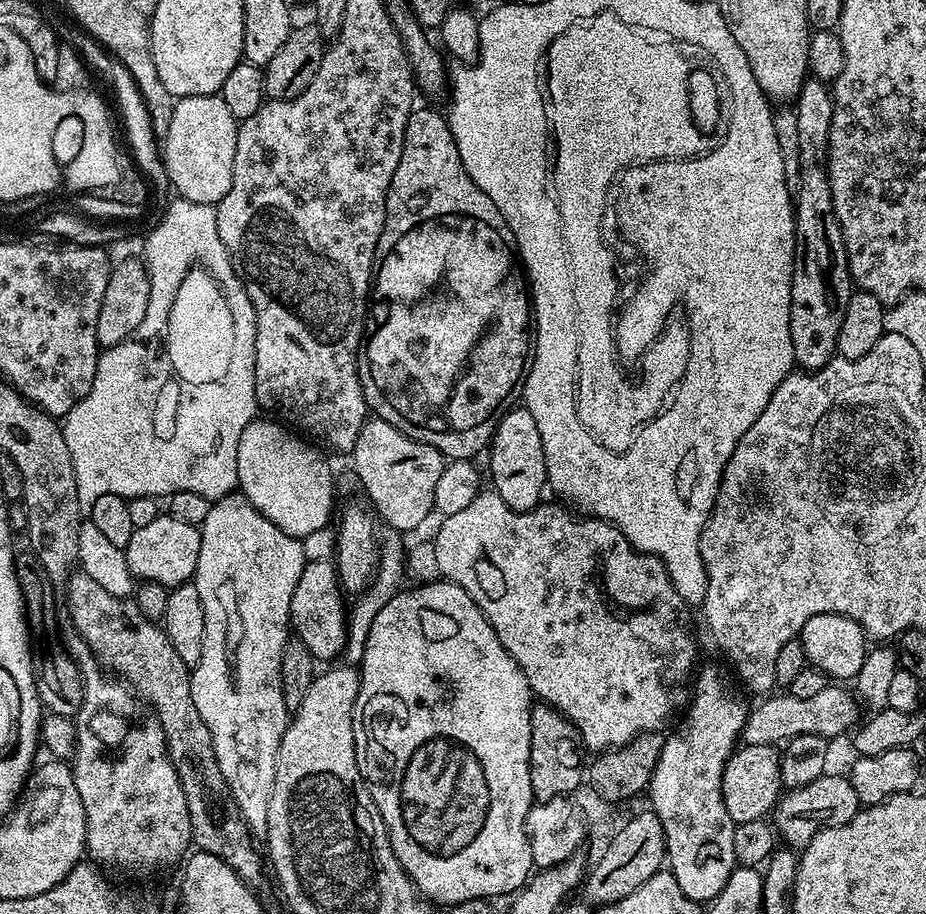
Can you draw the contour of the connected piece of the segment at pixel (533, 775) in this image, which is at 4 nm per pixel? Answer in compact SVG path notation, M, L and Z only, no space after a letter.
M543 702L533 703L530 714L530 782L537 801L568 796L586 776L586 760L580 757L582 741L578 730L562 713Z

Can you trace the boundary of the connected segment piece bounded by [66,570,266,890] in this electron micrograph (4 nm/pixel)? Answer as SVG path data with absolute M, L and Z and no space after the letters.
M79 570L73 571L72 575L68 577L66 581L66 589L68 588L68 616L72 619L75 635L83 638L86 642L86 646L90 646L90 650L100 661L101 665L109 673L115 674L119 679L123 680L128 685L129 689L141 701L144 700L148 704L153 704L154 715L159 720L162 730L164 731L164 740L168 744L168 757L172 759L172 765L174 770L178 774L178 782L182 786L182 794L186 794L186 810L190 810L190 826L192 827L192 844L195 845L199 851L209 852L214 854L214 858L222 858L222 862L226 862L226 866L230 866L238 874L238 878L250 889L260 890L260 887L264 884L264 868L266 872L266 860L260 852L256 849L257 841L254 839L251 832L248 831L248 824L242 818L242 814L238 810L238 806L234 802L234 798L230 794L228 789L228 783L226 778L222 778L222 770L218 766L218 758L214 754L214 742L210 738L210 730L206 730L206 722L202 722L202 714L198 714L198 706L194 706L194 698L192 697L192 673L190 666L186 662L182 662L182 658L178 658L178 650L174 650L174 646L170 646L170 638L166 638L163 627L159 623L153 622L145 618L139 610L137 610L135 603L131 599L115 596L110 594L104 587L98 586L98 582L94 582L94 578L90 578L90 574L81 572Z

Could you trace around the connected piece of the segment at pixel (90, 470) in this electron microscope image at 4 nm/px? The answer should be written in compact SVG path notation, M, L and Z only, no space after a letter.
M179 198L173 199L173 201L144 244L142 263L148 269L148 275L152 277L152 285L150 286L150 302L146 306L146 318L142 318L142 326L138 326L138 330L133 336L120 341L112 348L101 351L100 359L96 362L94 386L90 386L90 394L86 394L86 398L82 398L82 402L75 404L62 420L66 446L70 450L74 478L78 486L78 502L82 506L92 505L94 498L102 498L102 494L118 494L125 498L133 496L167 498L173 492L182 490L202 494L209 502L215 502L226 495L235 493L238 488L239 435L242 434L243 428L258 416L256 387L254 386L256 311L246 294L244 284L236 277L236 271L232 269L232 260L228 257L226 246L222 246L222 242L218 238L215 207Z

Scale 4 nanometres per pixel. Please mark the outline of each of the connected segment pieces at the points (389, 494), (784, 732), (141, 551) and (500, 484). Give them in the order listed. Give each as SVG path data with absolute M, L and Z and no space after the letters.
M369 418L364 421L358 434L358 442L350 453L350 460L368 495L367 503L374 509L375 515L381 521L384 519L390 527L408 532L418 527L428 515L433 515L436 506L434 489L438 486L438 478L442 478L446 463L445 457L434 446L404 436L385 420Z
M827 686L810 698L796 698L791 694L784 696L769 695L756 709L752 708L745 722L742 740L744 744L754 746L773 746L792 740L796 736L840 736L843 732L851 733L861 719L857 697L844 686Z
M162 514L150 522L150 526L142 526L133 532L130 542L124 547L124 557L137 581L158 582L171 590L195 577L199 549L200 529L197 525L178 522L178 518Z
M509 407L498 421L496 431L491 435L490 470L487 475L492 479L491 487L500 495L502 502L516 512L529 512L545 499L548 475L542 454L542 438L527 408Z

